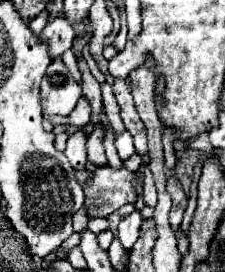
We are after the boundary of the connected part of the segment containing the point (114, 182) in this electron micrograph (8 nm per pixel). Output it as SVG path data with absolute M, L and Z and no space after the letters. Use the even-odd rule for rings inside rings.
M109 165L95 169L91 179L83 185L87 215L91 219L93 217L109 217L119 207L123 207L127 203L135 203L137 195L133 189L133 179L135 179L135 173L129 169L127 169L127 177L115 175L115 169ZM95 195L103 197L103 201L105 201L105 205L99 209L91 207L91 201Z

